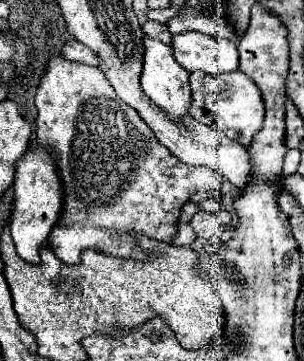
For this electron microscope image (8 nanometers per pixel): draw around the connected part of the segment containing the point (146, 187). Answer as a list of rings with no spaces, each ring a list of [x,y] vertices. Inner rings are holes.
[[[51,57],[45,75],[41,77],[41,83],[37,87],[35,107],[37,145],[49,149],[55,155],[55,163],[63,183],[63,211],[61,219],[47,239],[47,247],[55,253],[57,259],[67,265],[81,263],[81,253],[87,249],[135,261],[153,259],[155,255],[141,249],[133,235],[139,233],[155,241],[171,243],[177,233],[181,207],[189,201],[189,197],[197,191],[211,191],[221,187],[219,175],[213,169],[185,165],[165,147],[161,147],[153,131],[139,117],[139,113],[117,99],[117,93],[99,67],[73,63],[63,57]]]

